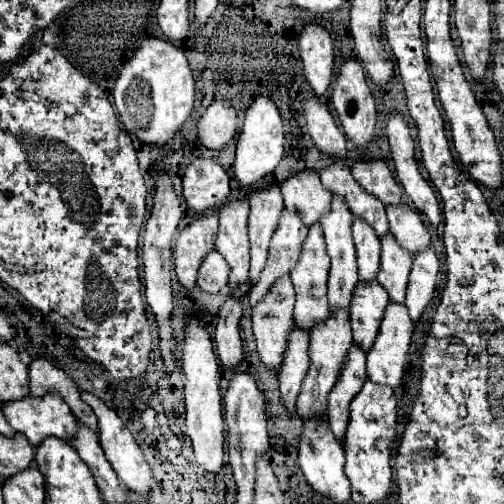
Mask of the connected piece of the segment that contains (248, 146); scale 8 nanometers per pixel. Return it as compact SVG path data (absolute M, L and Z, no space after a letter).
M258 95L246 113L246 121L236 143L236 159L232 165L234 179L246 191L254 189L252 185L264 185L270 179L272 171L278 167L282 153L284 153L284 127L278 109L268 95Z

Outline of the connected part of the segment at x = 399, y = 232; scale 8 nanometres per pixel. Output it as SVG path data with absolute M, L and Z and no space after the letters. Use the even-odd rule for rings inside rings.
M390 205L386 207L386 213L390 221L390 233L394 235L394 239L398 239L398 245L404 247L412 257L418 251L430 247L430 231L416 209L410 209L408 205Z

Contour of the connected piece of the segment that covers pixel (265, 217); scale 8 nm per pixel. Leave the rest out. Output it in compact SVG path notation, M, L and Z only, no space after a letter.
M276 185L262 187L250 193L250 217L248 217L248 237L250 237L250 289L260 279L266 267L270 239L278 229L278 219L282 215L284 201Z

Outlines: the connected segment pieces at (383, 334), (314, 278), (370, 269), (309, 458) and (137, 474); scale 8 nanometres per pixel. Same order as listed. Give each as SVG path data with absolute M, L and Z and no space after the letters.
M390 303L386 307L386 315L384 315L384 321L380 325L380 331L378 331L378 339L374 341L372 349L368 351L368 361L366 361L366 367L368 367L368 377L372 383L378 383L378 385L388 385L392 389L396 389L402 379L404 379L404 371L406 371L406 363L408 363L408 357L410 357L410 337L412 337L412 331L414 331L414 323L408 315L408 309L406 305L396 305L396 303Z
M312 225L308 231L308 239L304 243L300 261L296 263L294 271L290 273L294 291L296 291L296 307L294 307L294 323L302 327L302 331L312 331L314 325L326 321L328 313L328 301L326 301L326 281L328 281L328 271L330 271L330 257L326 255L326 245L324 245L324 235L320 225Z
M354 219L352 231L358 257L358 277L364 283L374 281L380 263L380 239L376 237L374 229L368 223L362 223L362 219Z
M312 419L304 425L302 429L302 439L300 439L300 451L298 451L298 463L300 469L308 481L308 485L328 497L334 503L346 503L350 501L350 479L346 479L346 473L342 471L344 467L344 451L336 437L332 435L328 425L322 425L318 419Z
M82 393L82 399L92 407L92 411L98 417L98 441L100 441L100 445L104 449L104 455L110 461L112 469L118 473L120 481L128 489L132 489L134 493L148 495L152 491L152 487L154 487L154 477L152 477L152 471L150 471L150 467L148 467L148 463L146 463L146 459L142 455L142 449L136 445L132 433L126 429L122 419L100 397L96 397L92 393Z

